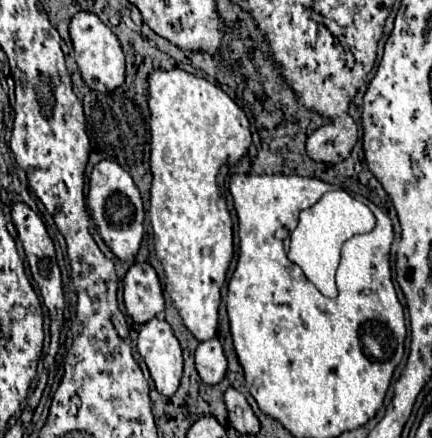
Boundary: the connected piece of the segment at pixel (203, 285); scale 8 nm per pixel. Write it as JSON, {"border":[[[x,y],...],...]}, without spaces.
{"border":[[[185,70],[153,72],[149,76],[149,110],[151,110],[151,204],[149,220],[153,226],[155,254],[165,270],[165,288],[175,302],[183,324],[199,340],[211,340],[217,332],[217,310],[221,286],[233,258],[233,222],[227,208],[219,176],[227,164],[235,166],[251,146],[249,120],[219,86],[197,78]]]}

